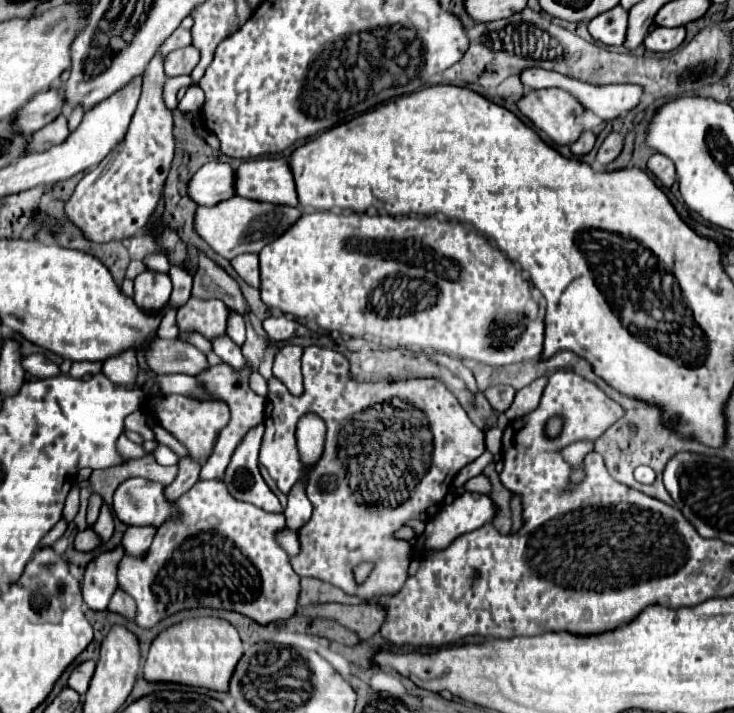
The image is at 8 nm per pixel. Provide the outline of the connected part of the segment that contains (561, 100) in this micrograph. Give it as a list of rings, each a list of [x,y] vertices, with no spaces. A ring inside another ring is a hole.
[[[530,91],[518,101],[518,107],[556,145],[572,145],[584,133],[584,125],[580,123],[584,107],[568,91]]]

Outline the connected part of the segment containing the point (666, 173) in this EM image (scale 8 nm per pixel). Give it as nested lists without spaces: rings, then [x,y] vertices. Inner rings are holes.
[[[652,155],[650,161],[648,161],[648,169],[660,179],[660,183],[664,187],[672,187],[674,181],[676,181],[676,169],[674,169],[674,163],[666,157],[666,155]]]

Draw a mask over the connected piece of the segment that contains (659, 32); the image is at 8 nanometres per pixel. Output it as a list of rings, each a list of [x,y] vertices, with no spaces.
[[[656,27],[652,33],[648,33],[648,37],[644,39],[644,45],[650,51],[660,51],[660,53],[668,53],[672,49],[676,49],[686,37],[686,27],[674,27],[674,29],[666,29],[666,27]]]

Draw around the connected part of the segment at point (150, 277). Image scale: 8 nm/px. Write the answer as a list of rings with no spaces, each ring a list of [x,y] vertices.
[[[144,271],[134,279],[134,303],[152,313],[160,313],[172,293],[170,277],[156,271]]]

